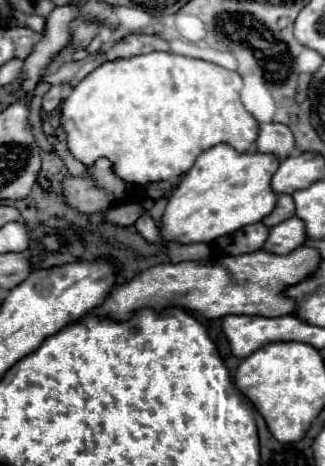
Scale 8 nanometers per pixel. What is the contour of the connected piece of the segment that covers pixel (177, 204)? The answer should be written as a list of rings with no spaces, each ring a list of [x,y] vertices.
[[[217,144],[203,152],[167,200],[161,226],[163,242],[211,242],[219,236],[237,232],[243,226],[261,222],[275,210],[277,194],[271,190],[271,178],[279,168],[279,162],[281,160],[275,154],[241,154],[229,144]]]

